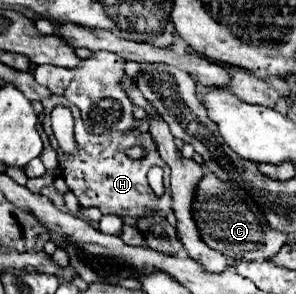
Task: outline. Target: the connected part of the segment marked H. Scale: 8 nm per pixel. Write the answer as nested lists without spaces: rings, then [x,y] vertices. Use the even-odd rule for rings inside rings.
[[[108,131],[104,135],[80,135],[80,149],[76,153],[58,153],[58,159],[60,159],[60,165],[64,169],[64,179],[66,179],[66,185],[70,187],[70,191],[78,197],[80,205],[82,207],[98,207],[104,215],[120,215],[120,217],[142,217],[142,215],[150,215],[152,211],[156,211],[158,215],[168,215],[172,213],[172,193],[170,193],[170,171],[166,167],[166,163],[162,161],[156,145],[152,143],[152,135],[150,133],[142,133],[142,131],[130,131],[130,133],[116,133],[116,131]],[[132,145],[142,145],[146,149],[146,157],[140,159],[140,161],[134,161],[134,159],[128,159],[126,157],[126,147],[132,147]],[[150,167],[162,167],[164,169],[164,195],[158,197],[150,185],[148,185],[148,179],[146,179],[146,173],[150,171]]]

